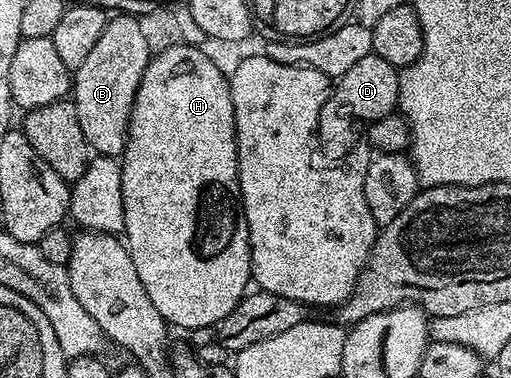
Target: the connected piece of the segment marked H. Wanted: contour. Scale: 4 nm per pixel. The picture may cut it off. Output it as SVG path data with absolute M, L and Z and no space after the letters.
M176 44L170 48L162 48L150 59L147 70L143 74L143 82L139 82L139 90L135 94L135 102L129 119L129 141L125 151L121 153L121 173L123 174L123 218L125 231L123 243L131 254L131 262L135 262L135 270L139 273L139 282L143 282L143 290L147 290L147 298L151 298L155 310L165 323L174 329L195 328L212 329L221 323L235 306L247 294L251 284L251 258L249 257L249 231L245 221L245 211L241 205L241 183L237 177L237 131L235 130L235 110L231 102L231 90L226 73L200 47L192 44Z

